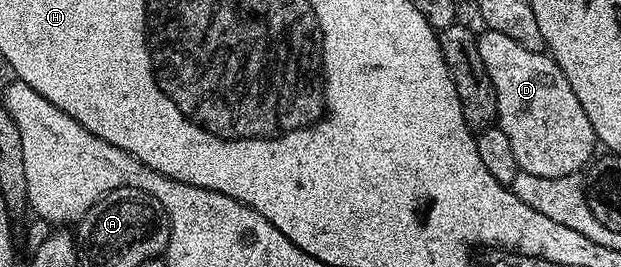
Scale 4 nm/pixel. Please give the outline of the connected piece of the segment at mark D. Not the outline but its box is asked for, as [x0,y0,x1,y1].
[477,28,599,179]

